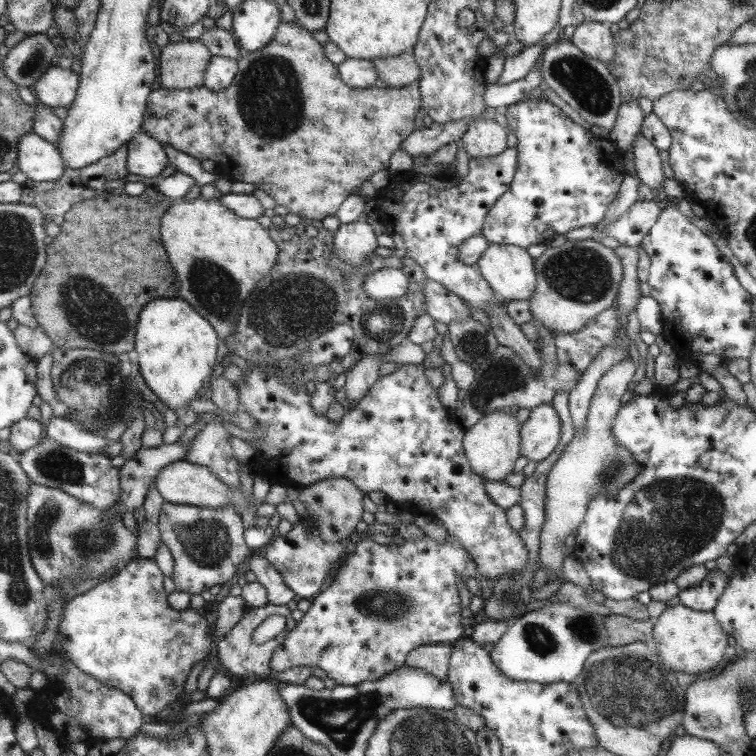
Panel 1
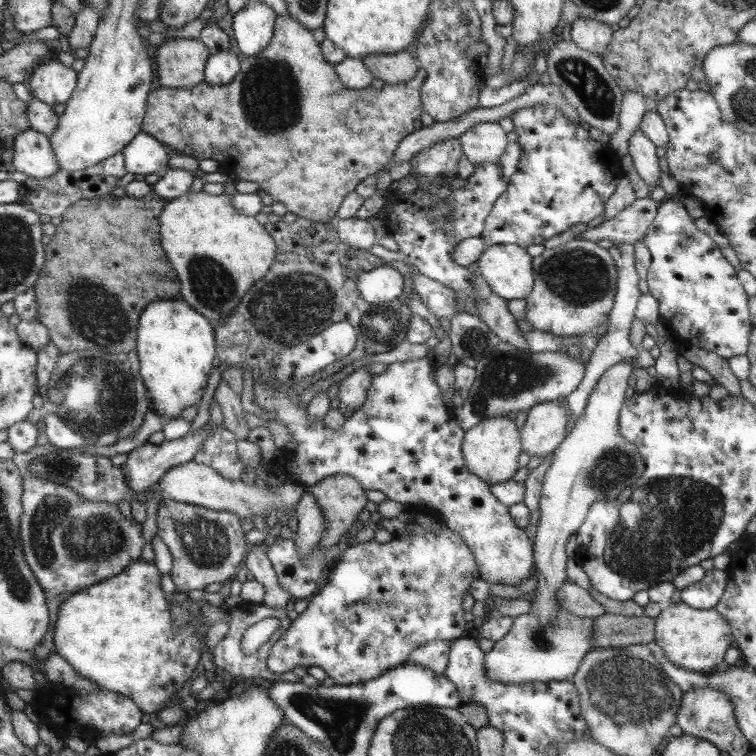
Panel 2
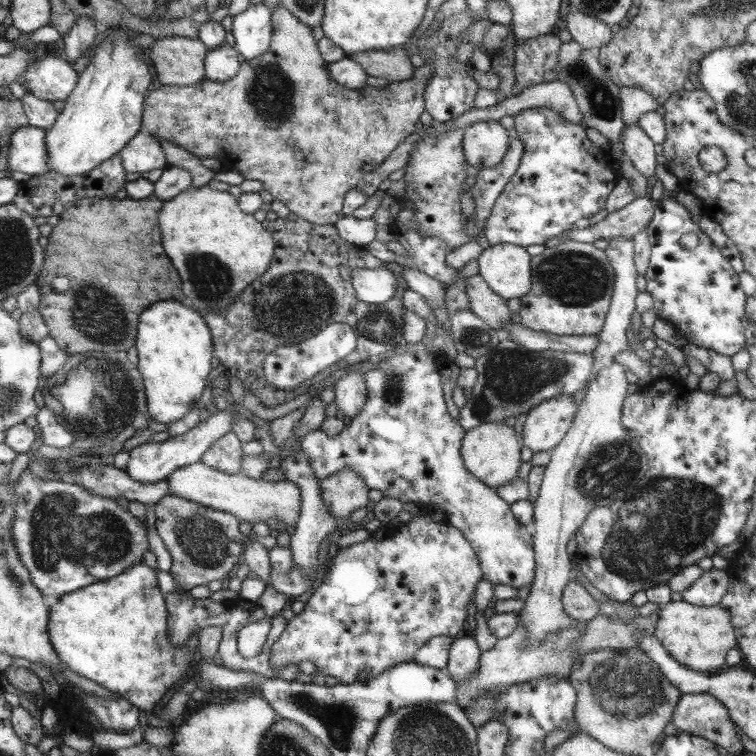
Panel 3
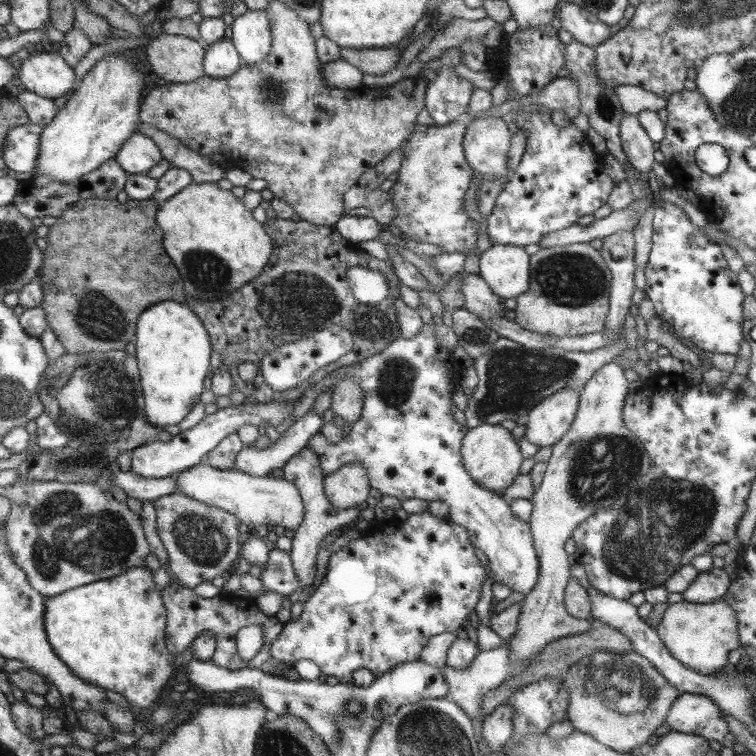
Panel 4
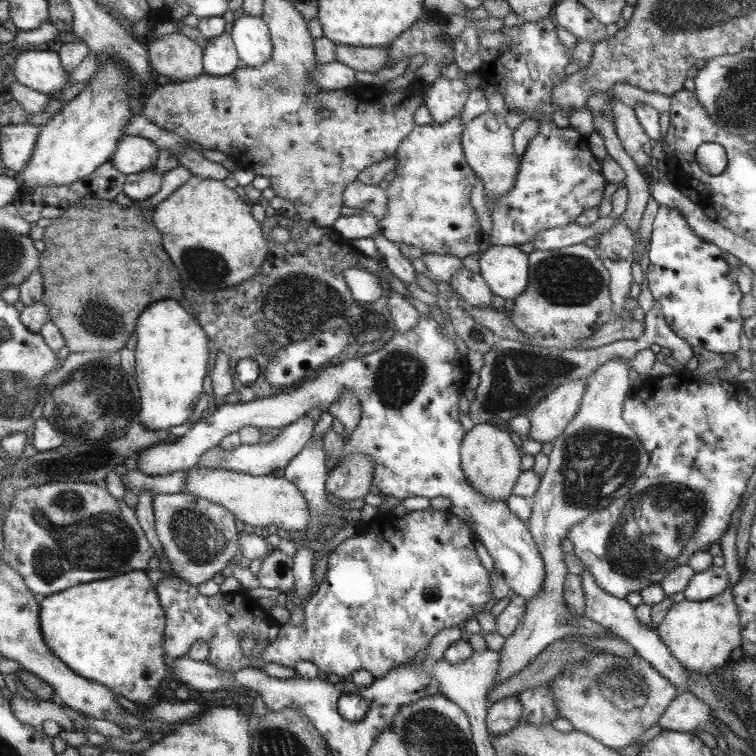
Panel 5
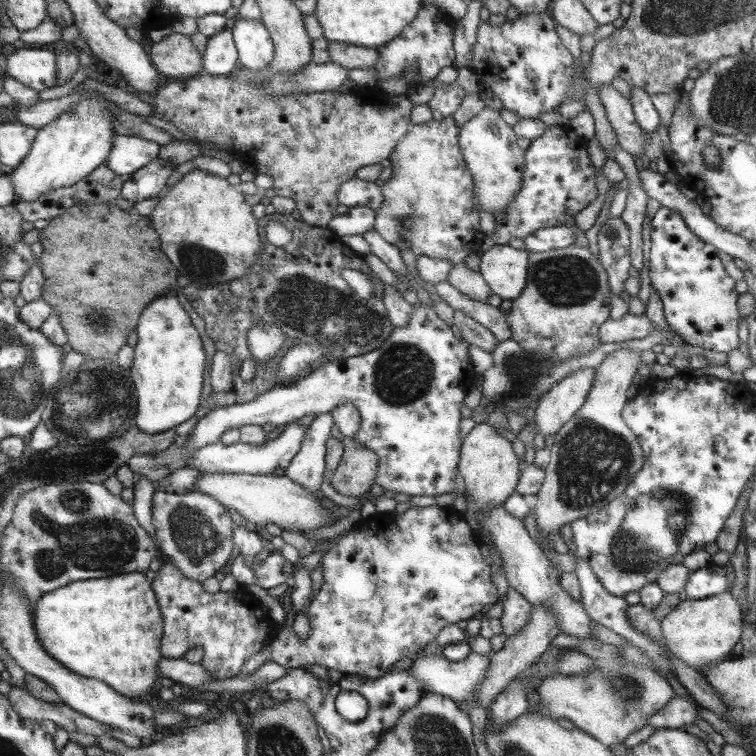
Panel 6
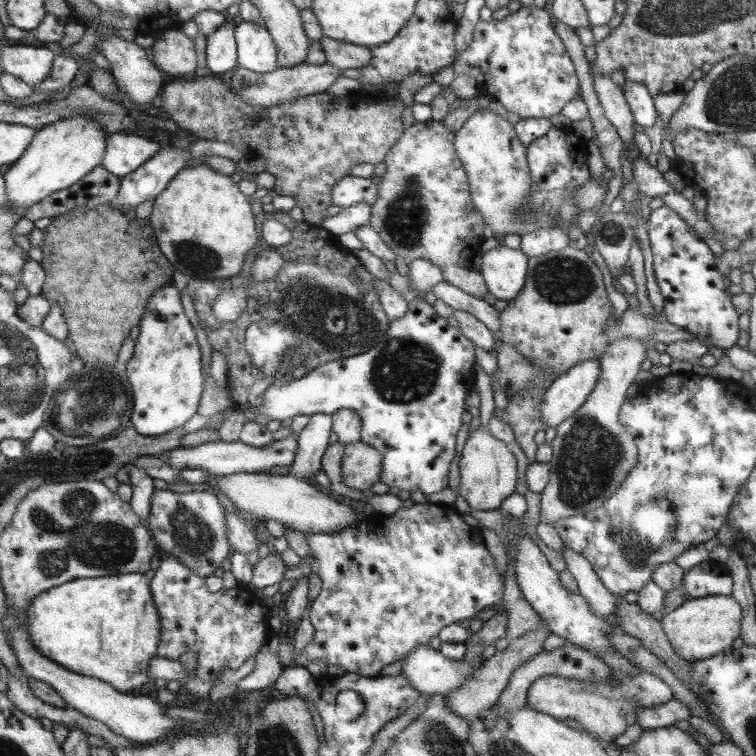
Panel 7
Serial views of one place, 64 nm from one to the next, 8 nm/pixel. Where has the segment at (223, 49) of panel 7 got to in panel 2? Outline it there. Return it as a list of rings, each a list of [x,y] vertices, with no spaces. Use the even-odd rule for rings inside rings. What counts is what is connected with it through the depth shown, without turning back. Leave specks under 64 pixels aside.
[[[219,51],[208,56],[207,62],[204,64],[204,80],[203,82],[210,85],[229,84],[235,78],[240,70],[243,60],[237,59],[237,55],[231,51]]]

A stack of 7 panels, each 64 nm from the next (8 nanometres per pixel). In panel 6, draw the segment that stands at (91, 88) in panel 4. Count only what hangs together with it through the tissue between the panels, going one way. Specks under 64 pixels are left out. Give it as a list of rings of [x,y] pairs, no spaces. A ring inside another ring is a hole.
[[[95,90],[88,98],[82,98],[71,109],[57,116],[39,130],[32,150],[24,162],[14,170],[8,170],[18,200],[33,202],[39,200],[47,191],[71,186],[78,180],[96,170],[109,156],[112,148],[113,113],[102,104],[108,101]]]

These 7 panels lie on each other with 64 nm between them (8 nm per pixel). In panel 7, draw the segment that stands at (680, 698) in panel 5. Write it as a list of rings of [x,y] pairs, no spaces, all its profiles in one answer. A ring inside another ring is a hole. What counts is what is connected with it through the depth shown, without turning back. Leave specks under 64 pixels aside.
[[[673,698],[656,707],[645,708],[639,706],[636,724],[643,729],[656,729],[673,725],[675,721],[687,720],[687,718],[689,718],[687,707]]]

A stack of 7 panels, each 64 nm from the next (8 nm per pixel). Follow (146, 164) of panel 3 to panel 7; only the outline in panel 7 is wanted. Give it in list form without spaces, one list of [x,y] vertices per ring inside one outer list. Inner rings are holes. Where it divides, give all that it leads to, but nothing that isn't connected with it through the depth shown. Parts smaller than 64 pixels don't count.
[[[123,133],[108,135],[105,143],[106,150],[99,166],[118,177],[129,174],[159,150],[152,139]]]

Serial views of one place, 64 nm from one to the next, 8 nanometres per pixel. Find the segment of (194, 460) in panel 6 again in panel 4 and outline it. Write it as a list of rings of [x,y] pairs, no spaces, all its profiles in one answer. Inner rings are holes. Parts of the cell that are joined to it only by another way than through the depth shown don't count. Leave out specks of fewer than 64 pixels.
[[[310,409],[291,422],[276,442],[267,448],[259,450],[259,448],[243,447],[243,450],[235,455],[234,468],[256,477],[265,476],[275,468],[283,468],[291,457],[295,457],[305,448],[311,436],[319,433],[321,427],[321,415],[313,413]]]

